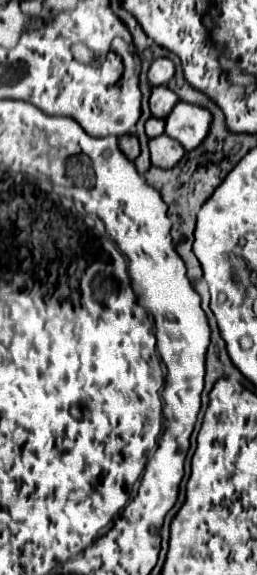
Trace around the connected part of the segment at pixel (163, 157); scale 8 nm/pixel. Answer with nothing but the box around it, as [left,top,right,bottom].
[150,134,186,168]

